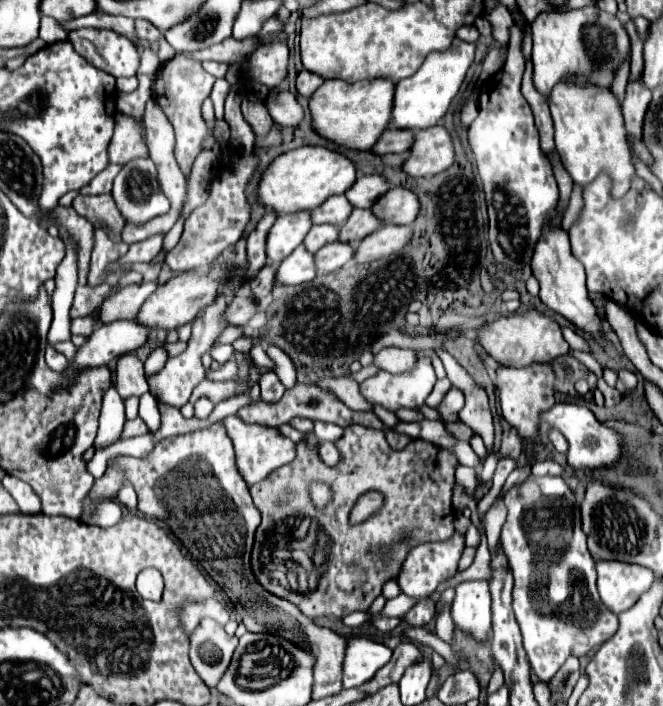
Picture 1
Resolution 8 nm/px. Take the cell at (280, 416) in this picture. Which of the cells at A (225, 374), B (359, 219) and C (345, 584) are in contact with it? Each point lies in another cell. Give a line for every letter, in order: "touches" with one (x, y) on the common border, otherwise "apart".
A: apart
B: apart
C: touches (383, 435)

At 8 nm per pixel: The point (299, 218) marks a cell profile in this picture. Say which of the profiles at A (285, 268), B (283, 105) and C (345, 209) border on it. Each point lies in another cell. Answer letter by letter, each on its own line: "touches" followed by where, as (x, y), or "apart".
A: touches (290, 253)
B: apart
C: touches (311, 218)

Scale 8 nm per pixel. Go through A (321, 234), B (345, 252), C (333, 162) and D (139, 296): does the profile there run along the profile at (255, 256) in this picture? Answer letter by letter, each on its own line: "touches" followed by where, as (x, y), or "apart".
A: apart
B: apart
C: touches (274, 210)
D: apart

